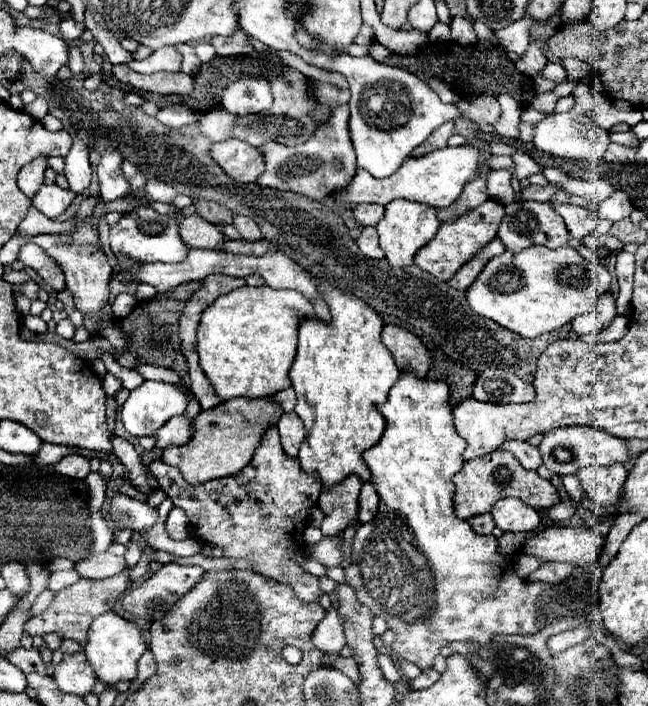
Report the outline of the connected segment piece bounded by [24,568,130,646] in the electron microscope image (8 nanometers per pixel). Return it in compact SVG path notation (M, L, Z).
M128 568L126 572L120 572L118 576L112 576L112 578L104 578L104 580L86 580L86 578L80 578L76 584L60 590L54 594L54 600L50 602L50 606L30 618L26 624L24 624L24 632L30 634L30 636L46 636L46 634L60 634L62 638L70 638L74 642L78 642L80 646L86 644L86 632L92 624L92 618L98 616L98 614L104 614L108 610L114 608L114 604L122 598L122 594L128 590Z

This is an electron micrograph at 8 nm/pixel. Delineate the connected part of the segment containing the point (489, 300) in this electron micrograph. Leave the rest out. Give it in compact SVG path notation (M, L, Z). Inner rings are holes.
M534 244L522 252L506 250L492 258L466 290L466 300L476 314L524 338L536 338L594 310L596 298L608 292L608 286L608 270L598 262L586 262L572 246L550 250Z

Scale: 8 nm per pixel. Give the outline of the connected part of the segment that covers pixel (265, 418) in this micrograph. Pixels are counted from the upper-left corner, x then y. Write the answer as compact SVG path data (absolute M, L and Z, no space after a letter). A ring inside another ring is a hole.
M232 398L210 410L200 410L200 414L192 422L190 442L178 448L166 448L162 452L162 460L168 462L170 466L176 466L182 472L184 480L194 486L214 478L232 476L250 462L254 448L260 444L258 440L262 432L270 424L276 424L280 414L282 410L264 398L258 400Z

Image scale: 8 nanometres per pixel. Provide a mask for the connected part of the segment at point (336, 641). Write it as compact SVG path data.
M334 608L326 612L322 622L312 632L312 644L322 652L340 652L346 646L342 622Z

